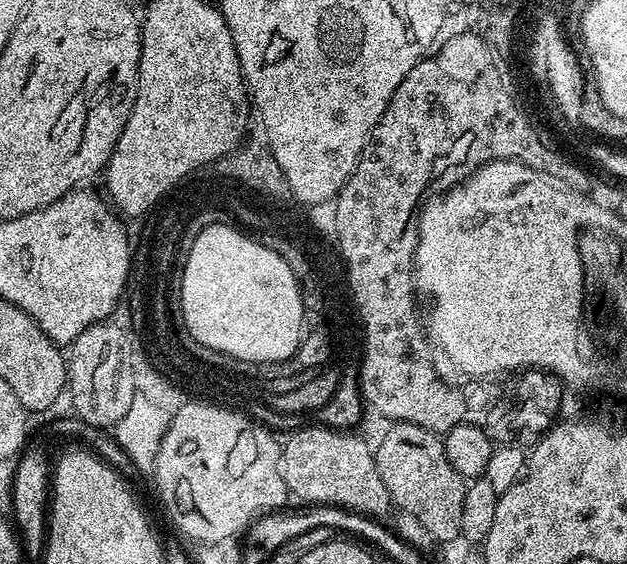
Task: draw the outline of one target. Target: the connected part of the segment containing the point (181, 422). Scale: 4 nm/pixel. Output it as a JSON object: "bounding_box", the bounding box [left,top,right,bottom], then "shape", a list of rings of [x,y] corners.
{"bounding_box":[151,402,291,546],"shape":[[[186,402],[179,414],[175,414],[153,463],[151,476],[157,479],[157,492],[174,526],[201,546],[221,546],[240,532],[248,533],[249,525],[257,517],[284,509],[285,499],[291,496],[279,467],[282,450],[279,440],[277,444],[267,429],[237,412],[240,411],[220,404]]]}

